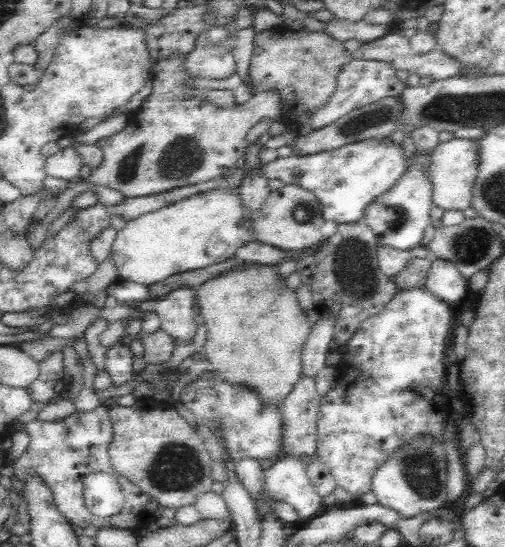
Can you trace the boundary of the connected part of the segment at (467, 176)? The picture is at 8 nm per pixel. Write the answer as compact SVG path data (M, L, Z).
M452 138L441 142L429 156L429 172L432 181L433 204L444 210L466 210L472 206L473 186L477 177L479 165L479 140Z

